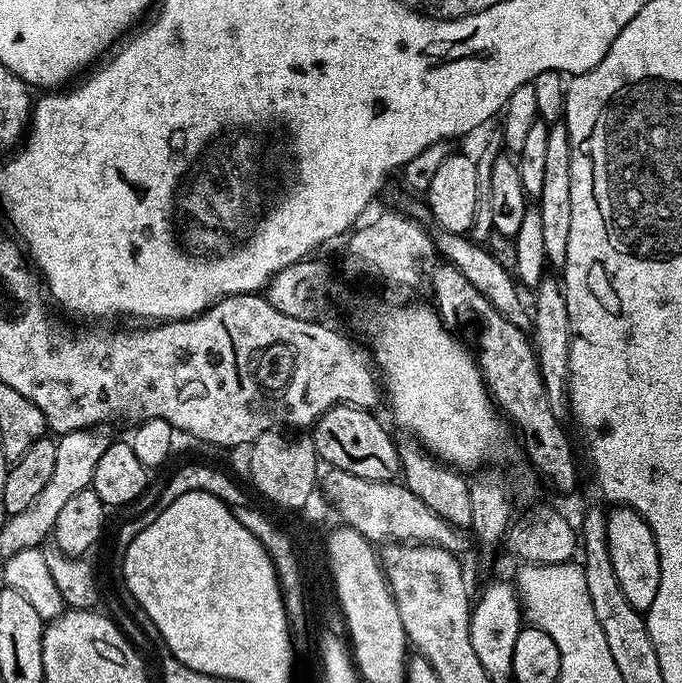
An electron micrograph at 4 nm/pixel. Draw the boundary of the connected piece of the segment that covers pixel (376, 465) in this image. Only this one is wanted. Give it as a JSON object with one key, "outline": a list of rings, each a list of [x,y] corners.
{"outline":[[[335,404],[326,410],[310,428],[319,459],[332,468],[358,474],[358,478],[395,481],[401,475],[397,441],[380,425],[376,414],[353,404]]]}

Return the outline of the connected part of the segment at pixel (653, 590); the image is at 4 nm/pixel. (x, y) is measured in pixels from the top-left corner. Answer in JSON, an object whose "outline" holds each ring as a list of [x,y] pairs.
{"outline":[[[616,506],[611,510],[613,512],[607,513],[606,538],[615,577],[618,578],[618,585],[622,586],[622,594],[626,594],[626,602],[630,602],[630,606],[634,606],[639,612],[647,613],[658,595],[660,581],[658,546],[654,542],[654,534],[648,523],[632,508]]]}

